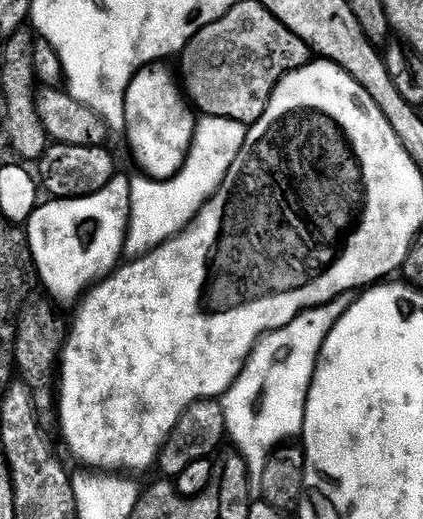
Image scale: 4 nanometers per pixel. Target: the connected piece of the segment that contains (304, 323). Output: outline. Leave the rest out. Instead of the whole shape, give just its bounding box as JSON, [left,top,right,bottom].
[226,293,355,472]

